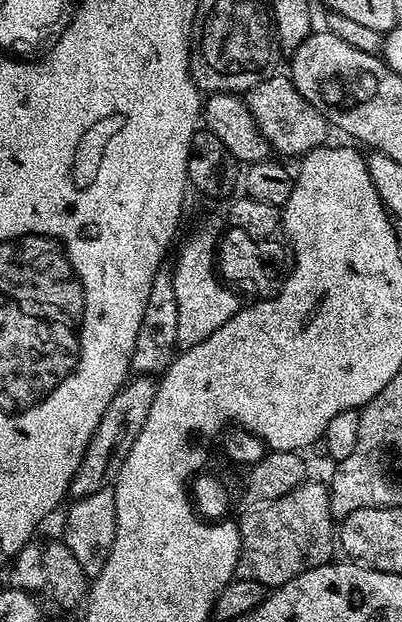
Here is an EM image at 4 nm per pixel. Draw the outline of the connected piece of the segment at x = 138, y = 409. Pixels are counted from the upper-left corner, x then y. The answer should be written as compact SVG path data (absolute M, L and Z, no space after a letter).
M133 375L114 394L110 406L106 406L106 414L102 414L102 422L94 430L90 442L86 446L86 454L74 474L68 487L73 497L89 496L98 490L109 487L120 473L122 462L126 462L126 454L134 446L142 425L150 414L150 406L154 406L157 381L151 376Z

